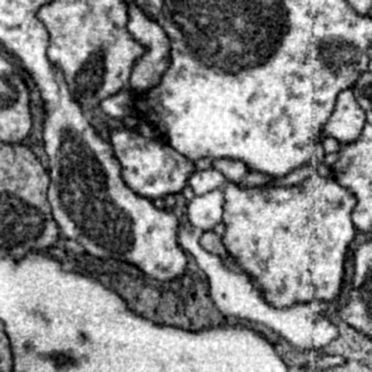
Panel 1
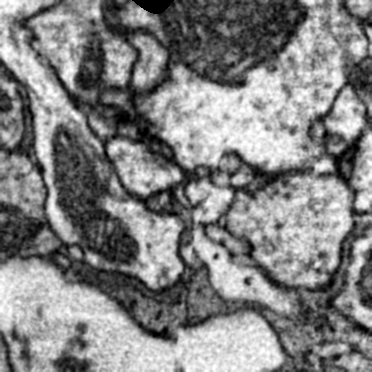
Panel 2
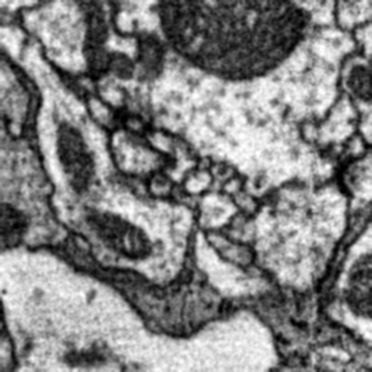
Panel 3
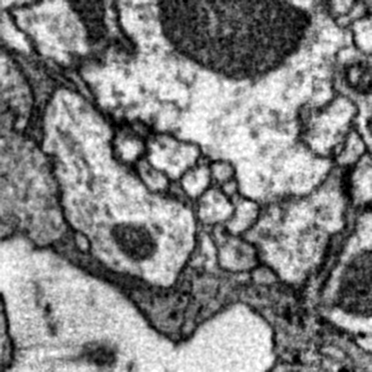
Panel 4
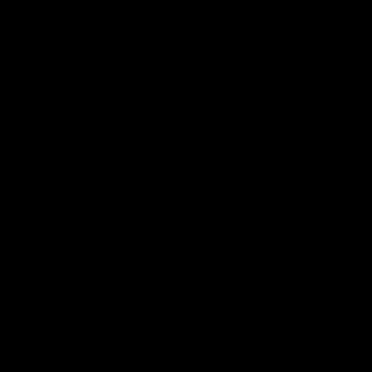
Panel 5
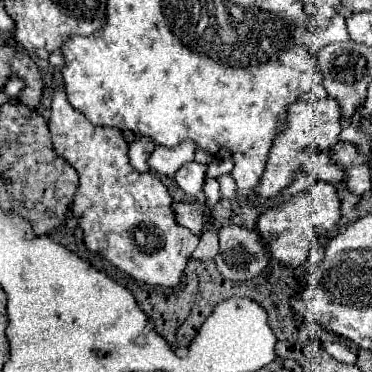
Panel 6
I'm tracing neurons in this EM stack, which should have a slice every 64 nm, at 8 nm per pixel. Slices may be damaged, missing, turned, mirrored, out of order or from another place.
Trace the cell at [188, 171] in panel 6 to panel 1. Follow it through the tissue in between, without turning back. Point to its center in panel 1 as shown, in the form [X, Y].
[205, 182]

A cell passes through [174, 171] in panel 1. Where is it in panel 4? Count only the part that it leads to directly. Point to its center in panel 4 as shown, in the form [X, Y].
[129, 145]

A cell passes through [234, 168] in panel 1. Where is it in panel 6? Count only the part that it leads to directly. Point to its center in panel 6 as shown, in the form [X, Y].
[217, 167]

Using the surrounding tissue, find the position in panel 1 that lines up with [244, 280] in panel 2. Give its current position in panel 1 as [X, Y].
[241, 288]

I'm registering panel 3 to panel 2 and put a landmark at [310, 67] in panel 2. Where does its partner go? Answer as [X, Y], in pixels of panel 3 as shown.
[307, 75]

